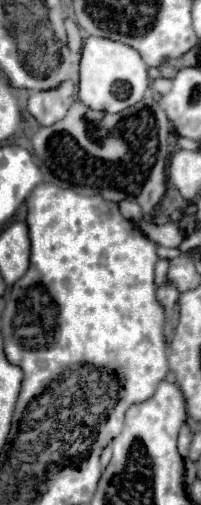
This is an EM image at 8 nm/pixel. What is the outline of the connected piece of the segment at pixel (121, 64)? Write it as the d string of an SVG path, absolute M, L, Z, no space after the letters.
M86 38L80 60L80 100L88 108L102 112L122 112L142 100L148 84L148 66L132 46L108 38Z

